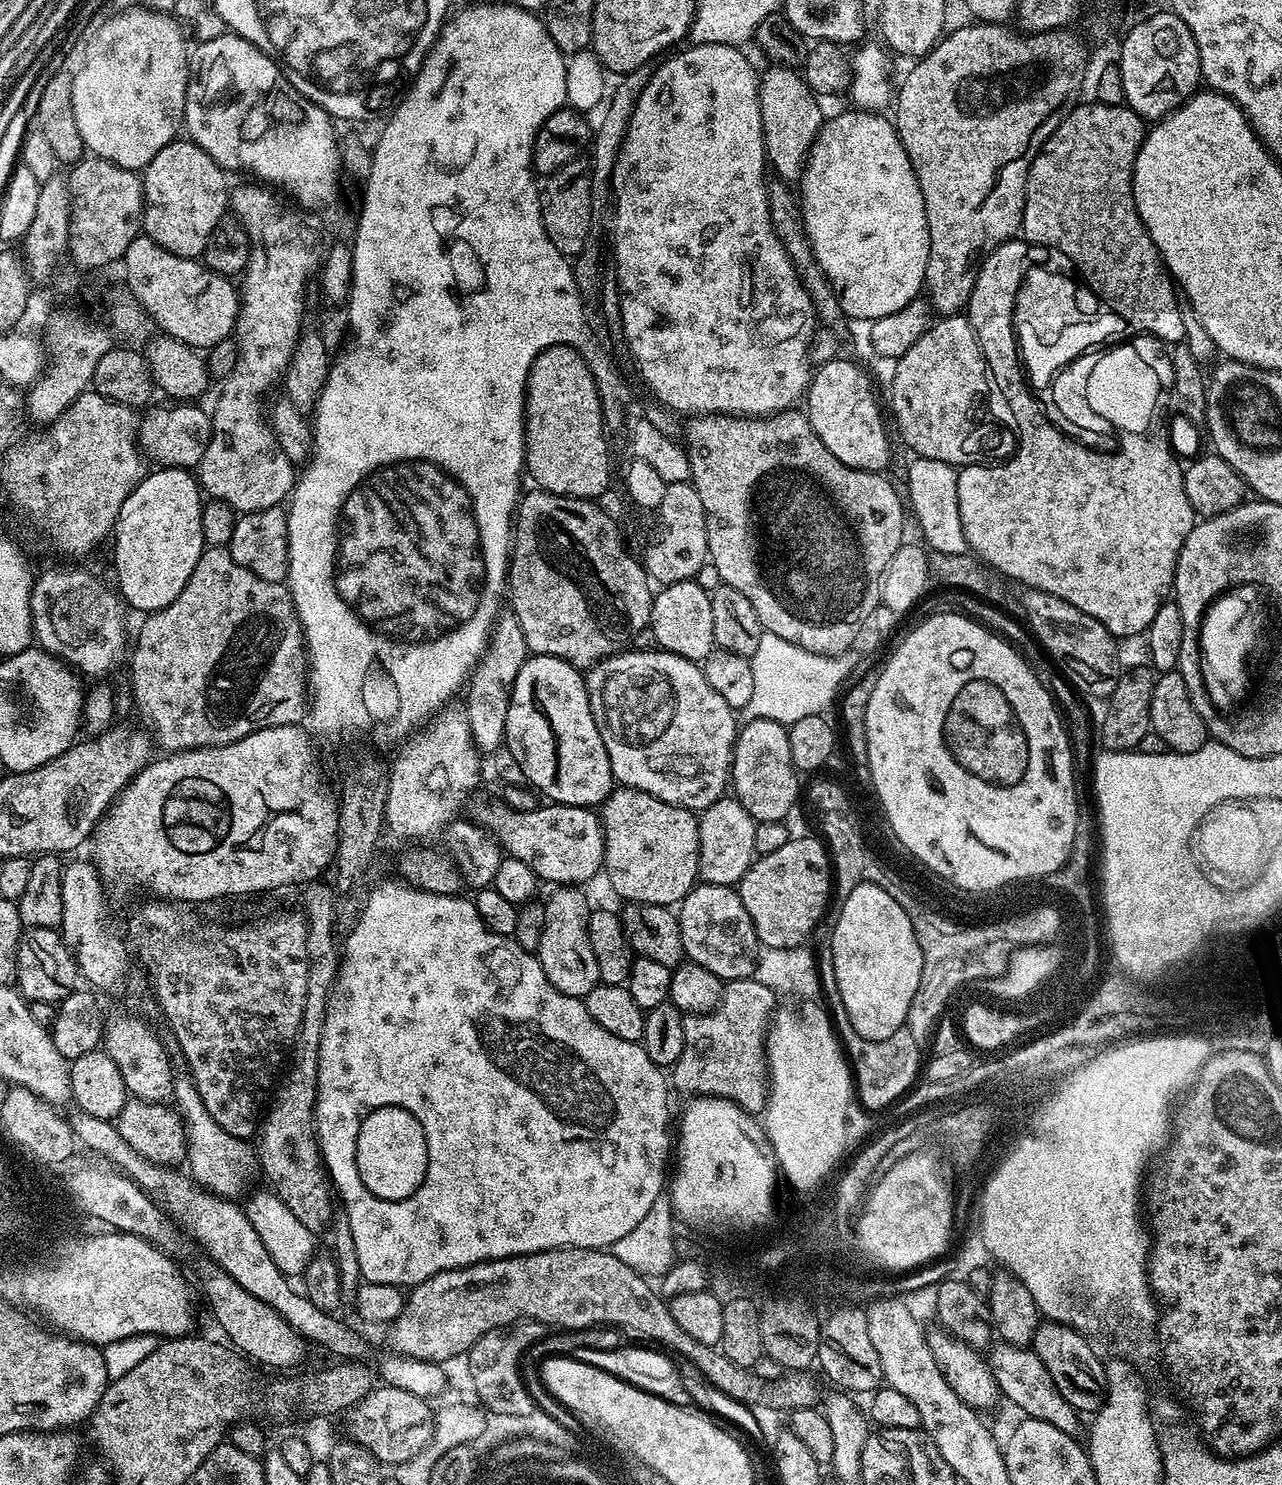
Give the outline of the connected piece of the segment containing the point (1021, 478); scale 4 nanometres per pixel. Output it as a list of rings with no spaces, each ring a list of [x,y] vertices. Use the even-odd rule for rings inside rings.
[[[1013,238],[999,244],[988,257],[980,262],[980,268],[976,272],[974,290],[968,299],[968,307],[966,309],[968,321],[978,338],[978,346],[984,355],[991,383],[994,385],[995,391],[996,388],[1000,391],[1000,396],[1004,399],[1004,404],[1008,407],[1009,414],[1012,415],[1013,422],[1011,421],[1011,423],[1018,433],[1018,443],[1016,451],[1003,462],[969,464],[959,469],[958,514],[962,514],[962,530],[966,534],[966,542],[969,549],[979,559],[983,560],[989,568],[996,569],[1001,576],[1009,581],[1015,582],[1017,580],[1018,583],[1024,584],[1020,586],[1037,588],[1046,594],[1057,596],[1066,602],[1070,602],[1070,606],[1078,606],[1078,610],[1090,614],[1090,618],[1102,622],[1102,626],[1106,626],[1106,630],[1112,636],[1117,638],[1138,636],[1147,633],[1150,622],[1154,622],[1154,614],[1158,614],[1158,610],[1169,599],[1170,593],[1174,588],[1176,563],[1180,557],[1180,551],[1190,534],[1190,530],[1197,523],[1198,517],[1192,511],[1190,498],[1186,498],[1184,468],[1167,439],[1161,438],[1161,440],[1155,440],[1152,434],[1125,435],[1123,437],[1124,441],[1121,442],[1120,449],[1117,452],[1095,452],[1094,449],[1087,448],[1086,445],[1079,444],[1076,440],[1071,440],[1066,433],[1059,432],[1054,425],[1048,424],[1048,416],[1044,413],[1047,411],[1045,411],[1039,399],[1034,395],[1033,389],[1026,379],[1026,373],[1020,359],[1020,349],[1016,342],[1016,325],[1012,322],[1012,315],[1016,309],[1016,295],[1022,286],[1024,273],[1030,267],[1028,251],[1030,251],[1029,245],[1020,238]],[[1144,500],[1180,500],[1180,508],[1176,508],[1176,504],[1172,504],[1172,508],[1168,508],[1168,512],[1180,512],[1180,516],[1116,516],[1116,512],[1128,512],[1128,508],[1116,508],[1116,504],[1144,504]],[[1048,504],[1092,504],[1092,508],[1064,508],[1064,512],[1100,512],[1100,516],[1048,516]]]

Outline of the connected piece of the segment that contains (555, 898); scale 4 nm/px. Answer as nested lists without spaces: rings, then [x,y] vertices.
[[[560,886],[544,904],[544,925],[540,935],[538,955],[540,965],[546,978],[567,996],[586,997],[600,983],[598,974],[598,958],[594,958],[594,950],[590,950],[588,937],[588,914],[590,905],[576,886]]]

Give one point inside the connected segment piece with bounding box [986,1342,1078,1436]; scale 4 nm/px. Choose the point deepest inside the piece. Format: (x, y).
(1019, 1373)

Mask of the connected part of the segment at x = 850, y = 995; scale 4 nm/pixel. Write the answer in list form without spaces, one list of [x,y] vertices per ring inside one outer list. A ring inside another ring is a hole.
[[[862,884],[854,886],[854,890],[850,890],[846,901],[839,906],[840,913],[835,918],[833,926],[833,964],[834,964],[834,978],[838,982],[838,994],[842,994],[842,1006],[848,1015],[850,1026],[854,1026],[854,1030],[858,1030],[858,1034],[862,1034],[862,1038],[867,1040],[885,1040],[890,1038],[898,1029],[905,1027],[905,1020],[907,1018],[908,1000],[912,998],[912,988],[916,988],[916,976],[920,976],[920,951],[916,948],[916,940],[912,940],[912,928],[910,927],[910,920],[906,916],[906,911],[902,910],[902,906],[898,904],[882,888],[882,886],[874,884]]]

